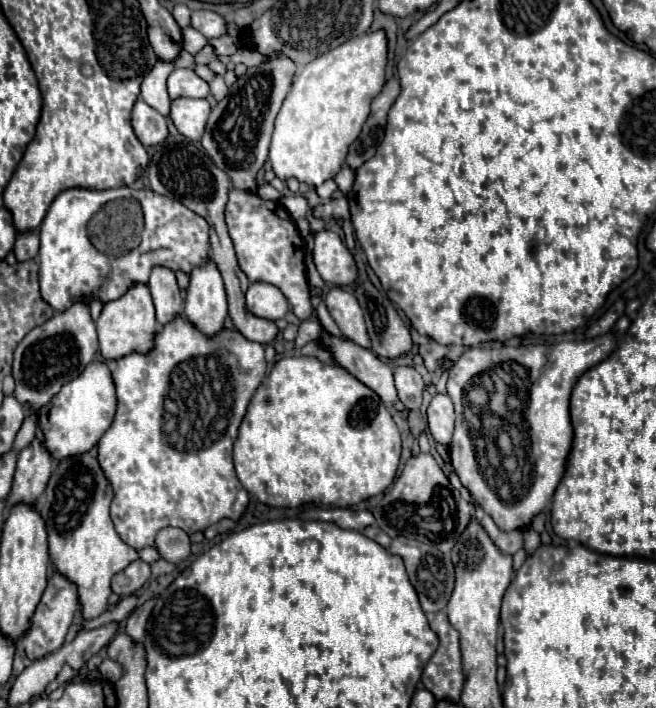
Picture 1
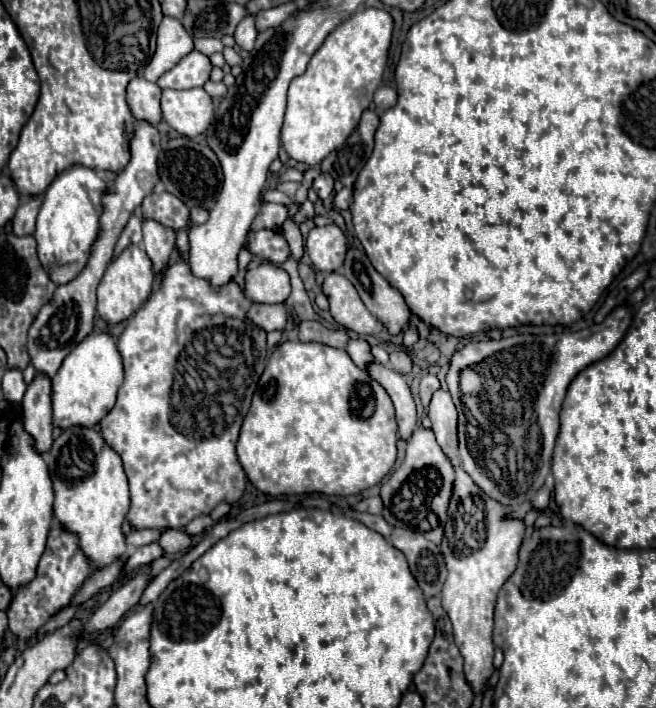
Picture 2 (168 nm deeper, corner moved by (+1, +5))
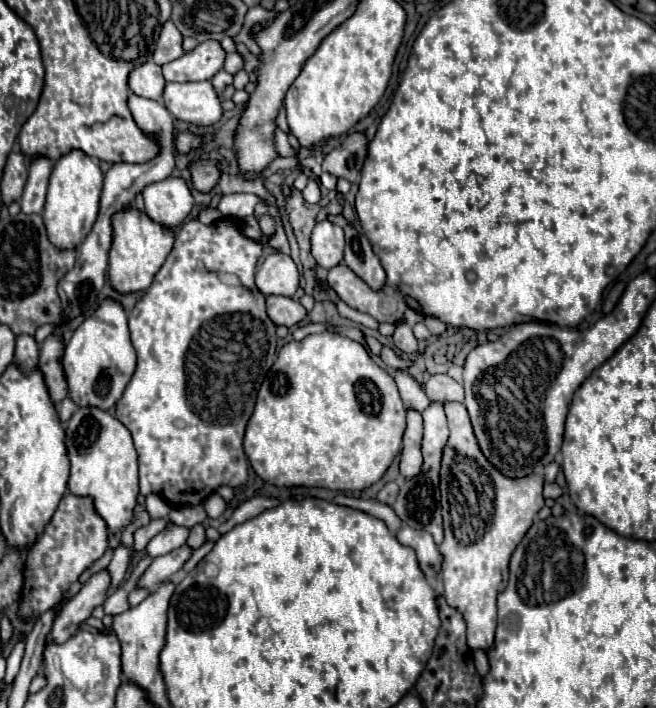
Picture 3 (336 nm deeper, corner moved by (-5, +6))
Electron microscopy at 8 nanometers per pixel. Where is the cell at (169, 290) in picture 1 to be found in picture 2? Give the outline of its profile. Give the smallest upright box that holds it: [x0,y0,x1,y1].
[142,219,176,273]

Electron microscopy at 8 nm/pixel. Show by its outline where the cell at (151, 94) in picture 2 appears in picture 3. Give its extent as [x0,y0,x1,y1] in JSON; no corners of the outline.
[128,62,166,102]

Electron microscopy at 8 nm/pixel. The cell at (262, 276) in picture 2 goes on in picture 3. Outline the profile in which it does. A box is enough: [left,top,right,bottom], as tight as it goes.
[256,254,300,296]

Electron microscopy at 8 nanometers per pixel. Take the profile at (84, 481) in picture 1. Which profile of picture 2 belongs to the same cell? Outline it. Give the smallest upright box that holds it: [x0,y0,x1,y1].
[44,425,130,567]

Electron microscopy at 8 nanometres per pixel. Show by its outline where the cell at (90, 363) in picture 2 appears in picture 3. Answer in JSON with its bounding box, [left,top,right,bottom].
[64,300,136,410]

